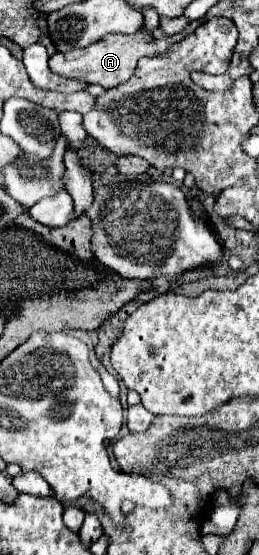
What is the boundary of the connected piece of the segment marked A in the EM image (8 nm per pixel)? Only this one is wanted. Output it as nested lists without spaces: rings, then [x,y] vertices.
[[[203,19],[191,21],[181,33],[171,35],[171,37],[161,37],[161,39],[155,39],[147,31],[139,31],[139,33],[133,33],[133,35],[107,35],[105,39],[99,39],[97,43],[91,43],[85,49],[73,49],[73,51],[67,51],[67,53],[55,53],[49,59],[49,67],[59,75],[67,75],[67,77],[73,77],[73,79],[83,79],[87,83],[99,83],[105,89],[111,89],[111,87],[121,85],[121,83],[131,79],[131,75],[135,73],[137,61],[141,57],[145,57],[145,55],[161,55],[173,43],[177,43],[185,35],[193,33],[201,23],[203,23]]]

